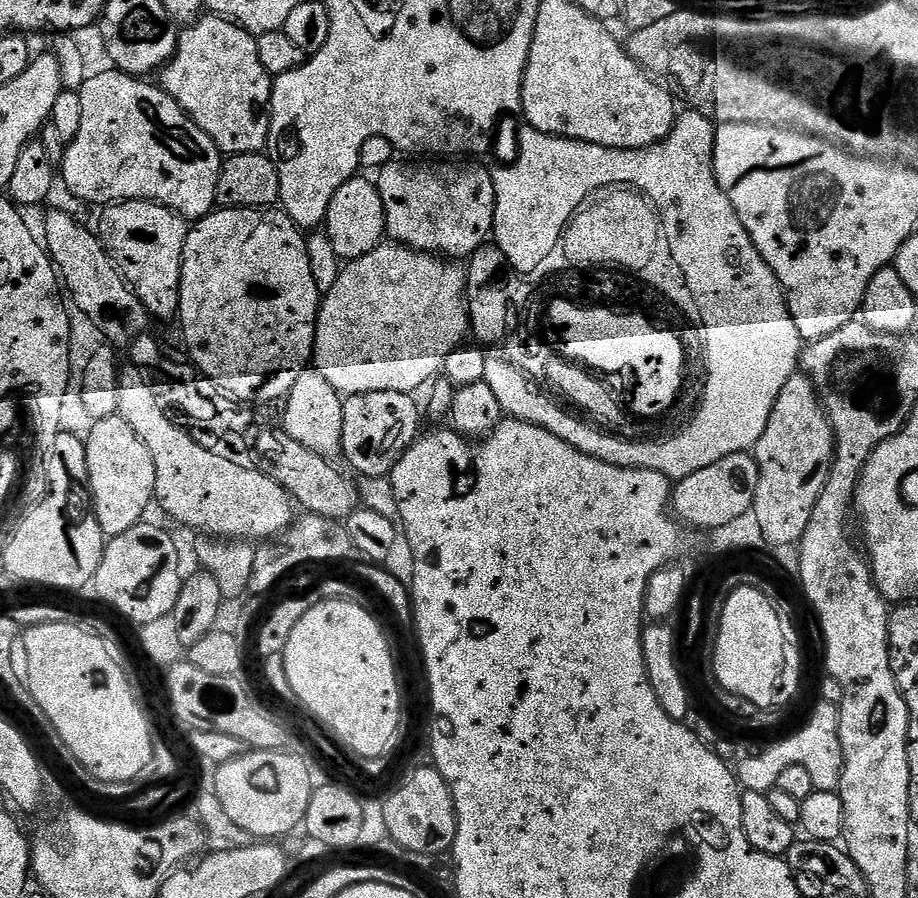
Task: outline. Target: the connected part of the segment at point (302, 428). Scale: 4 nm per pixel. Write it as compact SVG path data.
M309 368L298 376L291 393L285 399L286 410L280 421L281 427L306 449L314 451L320 457L337 459L343 451L341 446L343 401L343 397L334 390L326 378L322 378L316 369Z

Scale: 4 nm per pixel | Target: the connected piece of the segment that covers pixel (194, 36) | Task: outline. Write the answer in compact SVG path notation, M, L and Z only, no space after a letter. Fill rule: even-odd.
M215 14L201 16L179 33L176 53L158 76L159 87L182 106L184 113L216 143L225 157L267 149L272 82L273 77L258 59L256 36Z

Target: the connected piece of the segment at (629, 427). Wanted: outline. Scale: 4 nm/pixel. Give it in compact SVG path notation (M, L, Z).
M684 110L677 115L676 125L668 137L649 148L634 150L594 146L581 140L547 136L536 128L521 128L520 157L516 164L492 172L496 195L492 236L502 254L506 254L513 273L519 268L536 268L536 264L548 256L548 248L557 244L556 236L560 236L564 220L572 220L572 216L576 216L576 232L584 228L588 236L592 236L592 232L600 232L600 220L604 220L604 240L612 236L612 240L616 240L616 248L624 248L624 252L628 252L632 244L644 244L644 248L648 248L648 256L652 256L652 264L668 264L668 272L672 272L672 284L668 284L668 288L672 288L672 296L692 312L692 320L708 320L708 345L716 351L716 368L712 371L712 384L708 384L704 413L700 420L696 420L695 426L669 430L666 426L654 426L651 419L628 415L625 420L614 420L598 434L596 428L589 429L571 416L557 411L548 392L540 389L540 384L531 376L504 366L500 354L488 354L483 381L490 390L494 390L494 398L498 398L498 406L502 406L505 417L550 430L550 434L558 434L558 438L570 442L570 446L582 450L587 456L617 464L620 468L661 472L673 482L706 466L714 466L718 458L755 449L766 430L766 422L770 422L770 414L774 410L774 402L778 402L778 394L782 394L782 386L786 386L801 367L802 341L798 326L794 326L794 318L790 318L786 293L774 270L770 270L762 254L758 254L730 198L726 198L716 180L712 155L716 149L717 125L701 112Z

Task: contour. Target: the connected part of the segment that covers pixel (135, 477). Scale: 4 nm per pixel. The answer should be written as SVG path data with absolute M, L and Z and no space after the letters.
M119 414L101 415L84 440L86 446L86 483L92 487L90 503L100 529L111 538L130 530L145 519L144 511L153 507L156 495L154 458L146 450L146 442L134 434L134 429Z

